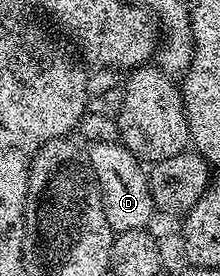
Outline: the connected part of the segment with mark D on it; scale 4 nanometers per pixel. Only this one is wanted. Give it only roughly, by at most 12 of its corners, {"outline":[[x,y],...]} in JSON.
{"outline":[[120,142],[87,150],[118,234],[155,217],[146,167]]}

